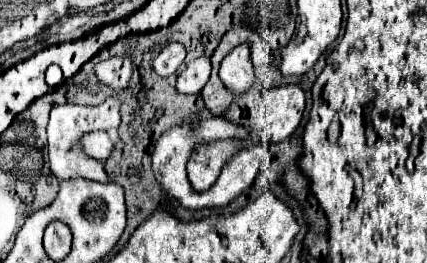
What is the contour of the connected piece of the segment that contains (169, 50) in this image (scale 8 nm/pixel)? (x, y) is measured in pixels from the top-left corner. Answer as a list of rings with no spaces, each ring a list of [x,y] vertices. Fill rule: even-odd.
[[[169,42],[155,58],[153,70],[165,78],[175,74],[177,68],[183,64],[183,60],[185,60],[185,48],[179,42]]]

